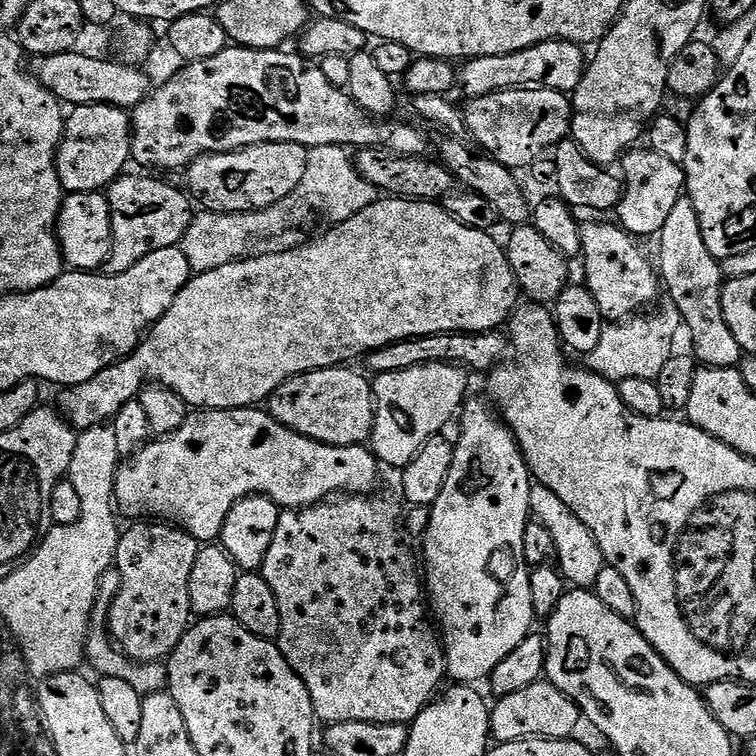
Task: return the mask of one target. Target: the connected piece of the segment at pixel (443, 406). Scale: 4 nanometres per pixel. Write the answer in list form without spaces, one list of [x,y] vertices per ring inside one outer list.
[[[423,364],[394,374],[382,374],[371,381],[376,401],[376,417],[370,437],[370,450],[381,465],[403,470],[431,436],[441,435],[444,427],[461,411],[468,392],[469,373],[459,364]]]

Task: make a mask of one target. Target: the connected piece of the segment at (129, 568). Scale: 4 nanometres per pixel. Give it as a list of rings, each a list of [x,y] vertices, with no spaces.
[[[136,522],[120,534],[115,571],[120,571],[116,597],[108,615],[108,632],[117,648],[138,664],[167,661],[194,620],[190,606],[190,573],[201,545],[188,532],[168,522]]]

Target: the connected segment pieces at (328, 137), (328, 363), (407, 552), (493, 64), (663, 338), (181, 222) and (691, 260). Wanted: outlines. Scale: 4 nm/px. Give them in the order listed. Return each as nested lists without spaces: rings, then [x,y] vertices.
[[[230,46],[222,50],[222,54],[214,54],[214,58],[184,64],[181,72],[174,73],[161,88],[159,85],[139,106],[131,109],[132,160],[140,163],[144,170],[184,170],[198,157],[212,152],[236,152],[255,144],[274,142],[294,142],[307,149],[333,144],[352,150],[387,150],[394,156],[429,155],[428,140],[414,125],[399,124],[396,118],[377,118],[362,110],[345,89],[336,88],[326,80],[319,63],[288,51]]]
[[[378,198],[366,210],[354,214],[354,218],[346,218],[346,222],[328,226],[321,236],[300,244],[297,248],[288,248],[285,252],[268,252],[265,256],[252,254],[243,260],[235,260],[226,266],[218,266],[218,270],[198,272],[193,275],[186,286],[174,298],[170,310],[162,314],[157,324],[152,325],[150,331],[140,341],[129,356],[124,357],[118,364],[111,364],[106,370],[102,370],[90,382],[74,384],[63,389],[60,396],[59,411],[65,420],[77,430],[86,428],[105,427],[126,406],[126,402],[137,399],[140,393],[149,386],[169,388],[178,398],[187,402],[192,410],[211,410],[214,408],[251,408],[260,406],[268,397],[286,382],[295,376],[301,376],[314,370],[323,368],[335,368],[356,362],[359,358],[367,357],[368,353],[378,350],[387,344],[393,344],[399,340],[409,340],[415,336],[429,336],[430,334],[442,334],[443,332],[495,332],[501,326],[507,325],[510,317],[517,311],[516,296],[518,289],[514,270],[510,270],[507,251],[498,241],[492,237],[491,231],[483,228],[471,228],[458,218],[454,218],[439,203],[430,200],[401,200],[399,198]]]
[[[344,494],[319,504],[309,504],[306,508],[281,511],[278,530],[274,530],[274,542],[270,542],[270,551],[266,554],[266,562],[262,569],[266,582],[270,582],[270,590],[274,590],[274,598],[278,598],[278,614],[282,614],[282,630],[278,641],[280,652],[286,658],[288,665],[298,674],[298,678],[302,678],[310,694],[310,702],[316,711],[317,721],[325,725],[342,722],[411,725],[419,712],[427,704],[432,703],[437,695],[436,687],[446,680],[444,646],[430,619],[422,568],[418,563],[417,553],[415,556],[411,546],[407,544],[409,541],[406,539],[405,529],[402,526],[400,529],[401,501],[399,499],[396,501],[392,496],[376,495]]]
[[[547,40],[538,42],[526,50],[518,50],[514,54],[494,54],[493,56],[474,56],[471,60],[463,61],[462,67],[458,72],[459,91],[465,92],[465,97],[485,96],[498,90],[507,88],[549,88],[558,90],[565,94],[571,94],[576,91],[578,82],[582,82],[584,70],[586,67],[585,49],[574,42],[565,40]]]
[[[671,307],[668,308],[662,309],[661,312],[649,311],[647,314],[637,314],[627,320],[605,323],[602,338],[598,338],[598,346],[594,346],[594,350],[587,353],[588,371],[596,372],[613,382],[626,378],[646,378],[655,381],[658,374],[662,374],[662,366],[666,366],[666,362],[674,354],[674,312]]]
[[[140,175],[144,176],[119,176],[106,189],[113,222],[112,254],[103,266],[103,271],[109,276],[126,274],[126,270],[130,270],[130,266],[138,266],[146,254],[177,247],[186,230],[190,230],[194,207],[189,193],[184,190],[179,192],[164,180],[155,180],[152,177],[155,175]]]
[[[681,198],[674,205],[674,211],[666,217],[658,233],[659,240],[658,275],[666,289],[666,296],[668,292],[673,300],[671,303],[679,319],[681,316],[688,327],[688,336],[692,339],[691,355],[705,368],[737,367],[742,349],[724,320],[722,310],[722,289],[726,276],[720,273],[721,261],[715,260],[710,250],[706,250],[706,242],[702,242],[702,226],[698,226],[698,210],[694,210],[694,202]]]

